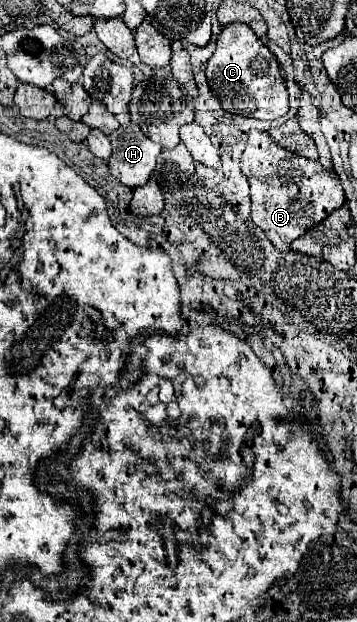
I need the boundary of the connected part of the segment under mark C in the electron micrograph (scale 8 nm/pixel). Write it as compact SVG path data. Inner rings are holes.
M231 24L221 30L217 38L217 50L209 58L205 72L207 72L209 88L219 98L223 110L239 116L243 116L243 110L241 112L237 110L243 108L243 96L259 96L259 92L263 92L263 82L279 82L279 90L281 92L285 90L283 86L285 80L281 76L277 58L265 44L261 44L259 36L249 26L243 24ZM249 90L253 90L253 94L249 94Z

